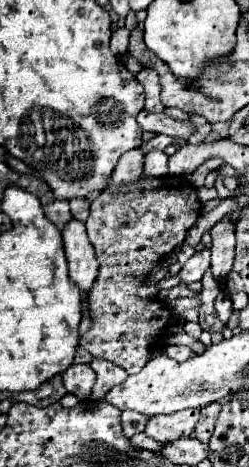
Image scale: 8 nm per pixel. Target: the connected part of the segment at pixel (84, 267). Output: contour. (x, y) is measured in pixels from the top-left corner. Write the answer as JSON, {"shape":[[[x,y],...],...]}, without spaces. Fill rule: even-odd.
{"shape":[[[73,218],[69,224],[65,224],[61,234],[65,244],[65,256],[69,262],[69,276],[81,290],[89,292],[93,280],[97,278],[99,262],[95,260],[95,252],[89,244],[85,224]]]}

